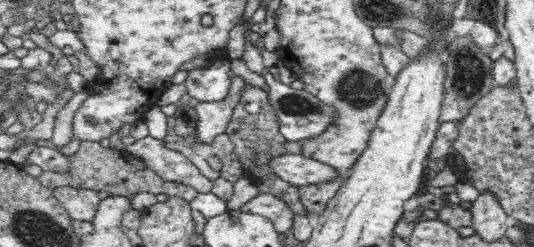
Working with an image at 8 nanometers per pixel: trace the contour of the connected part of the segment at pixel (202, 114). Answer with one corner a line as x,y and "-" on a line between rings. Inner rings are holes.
231,73
231,90
223,102
199,102
194,108
197,114
197,142
211,145
219,134
226,133
229,121
233,116
247,82

